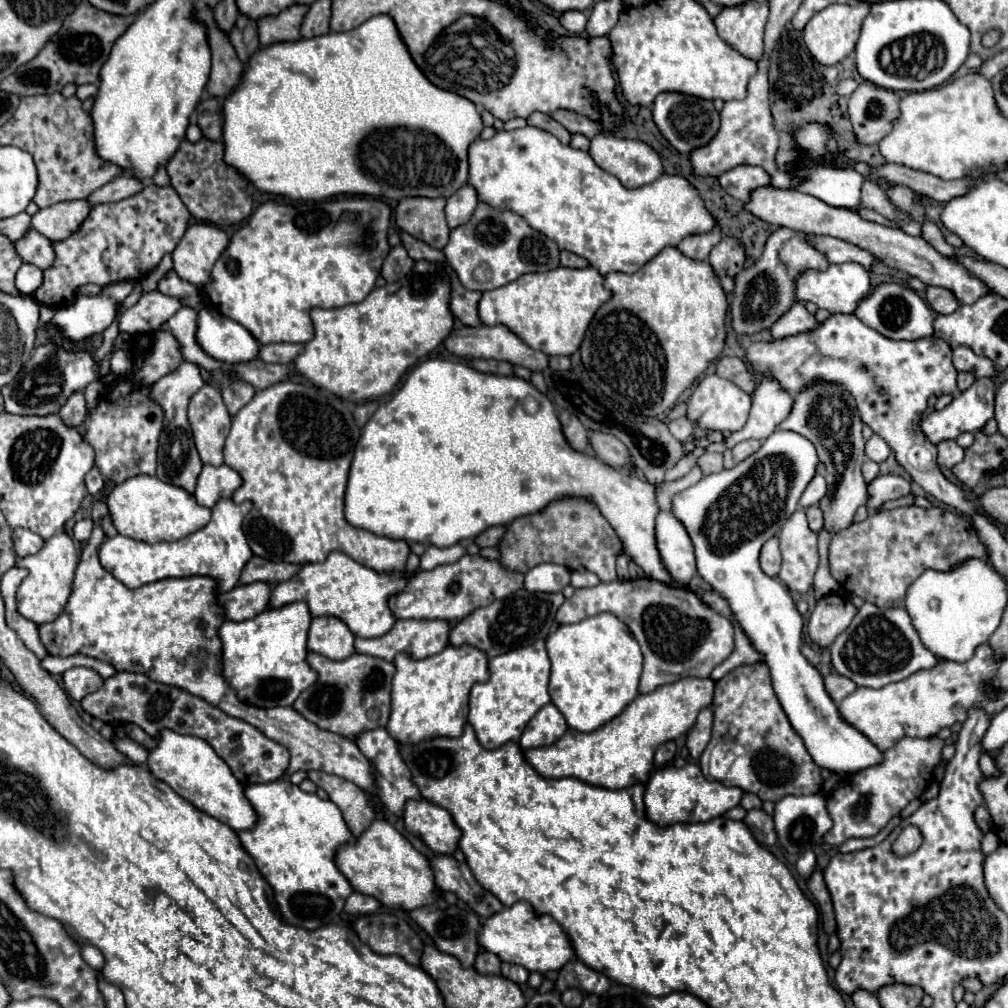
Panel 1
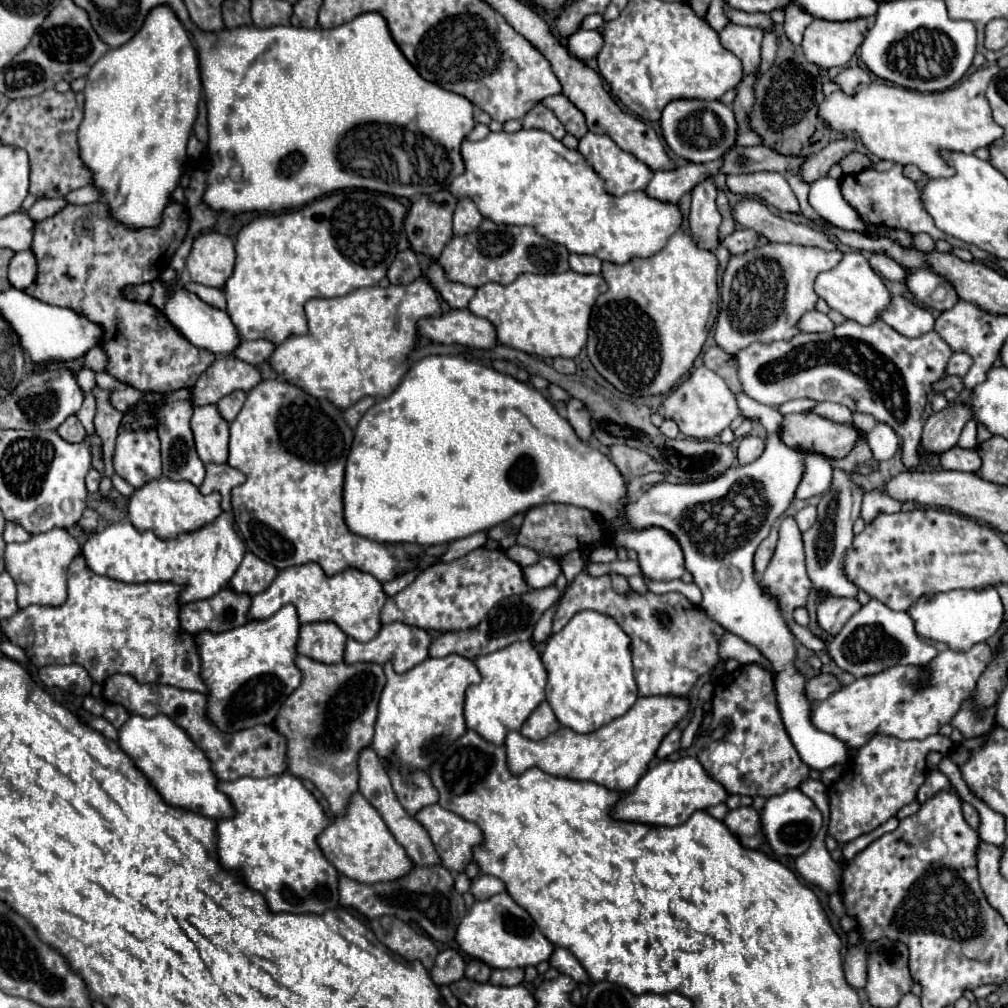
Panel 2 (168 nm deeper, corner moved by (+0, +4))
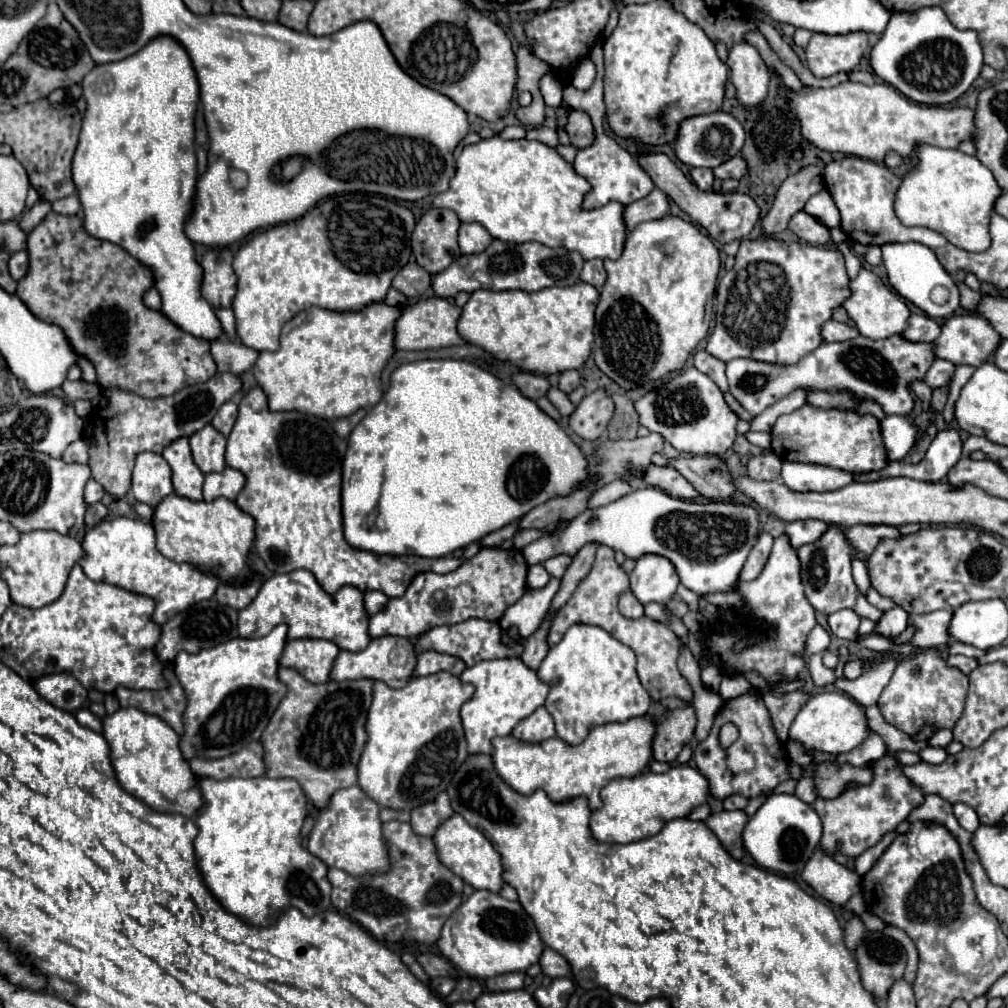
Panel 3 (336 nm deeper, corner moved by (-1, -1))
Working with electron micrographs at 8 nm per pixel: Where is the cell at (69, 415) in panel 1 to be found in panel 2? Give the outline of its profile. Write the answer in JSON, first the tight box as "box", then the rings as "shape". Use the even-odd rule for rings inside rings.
{"box":[56,415,86,443],"shape":[[[70,415],[56,431],[58,431],[60,437],[64,437],[66,441],[72,441],[72,443],[84,441],[84,435],[86,435],[86,431],[84,431],[84,427],[82,427],[82,423],[78,421],[76,415]]]}

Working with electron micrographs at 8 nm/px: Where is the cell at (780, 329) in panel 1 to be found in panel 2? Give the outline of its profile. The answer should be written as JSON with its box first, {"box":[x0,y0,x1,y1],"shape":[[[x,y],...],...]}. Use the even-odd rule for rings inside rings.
{"box":[796,311,834,333],"shape":[[[808,311],[802,315],[802,319],[796,323],[796,327],[804,333],[822,333],[828,329],[834,329],[834,323],[828,319],[828,315],[820,311]]]}

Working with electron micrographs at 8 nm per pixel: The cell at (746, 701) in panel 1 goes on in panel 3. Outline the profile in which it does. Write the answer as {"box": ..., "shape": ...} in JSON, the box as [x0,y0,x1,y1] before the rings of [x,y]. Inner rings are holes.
{"box":[693,692,789,798],"shape":[[[759,692],[743,694],[741,698],[727,700],[719,710],[711,734],[707,740],[699,742],[693,752],[697,770],[707,778],[709,792],[713,798],[727,798],[729,794],[745,794],[745,798],[753,798],[765,792],[771,792],[779,782],[789,780],[787,774],[787,752],[783,744],[773,734],[773,726],[769,722],[769,712],[765,710],[763,698]],[[733,722],[737,724],[739,738],[729,746],[721,748],[719,744],[719,730],[723,724]]]}

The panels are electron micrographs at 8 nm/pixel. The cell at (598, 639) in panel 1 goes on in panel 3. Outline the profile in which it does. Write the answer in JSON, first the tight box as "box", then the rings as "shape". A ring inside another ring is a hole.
{"box":[537,626,651,746],"shape":[[[571,626],[563,640],[549,648],[537,670],[537,676],[547,684],[559,680],[557,686],[551,688],[545,708],[555,720],[557,738],[571,746],[581,744],[593,726],[627,722],[643,716],[651,704],[651,698],[635,672],[635,652],[599,626]]]}

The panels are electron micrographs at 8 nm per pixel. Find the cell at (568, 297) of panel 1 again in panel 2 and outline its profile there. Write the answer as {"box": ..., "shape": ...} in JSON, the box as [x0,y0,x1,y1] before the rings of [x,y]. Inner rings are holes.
{"box":[468,271,608,357],"shape":[[[564,271],[564,273],[552,273],[552,275],[532,275],[524,273],[510,285],[500,283],[486,283],[476,289],[474,299],[470,301],[468,309],[478,315],[486,317],[490,323],[494,323],[498,331],[498,343],[520,349],[530,355],[540,357],[576,357],[580,349],[586,345],[586,333],[588,333],[588,321],[590,311],[598,299],[608,289],[602,275],[582,275],[576,271]]]}

